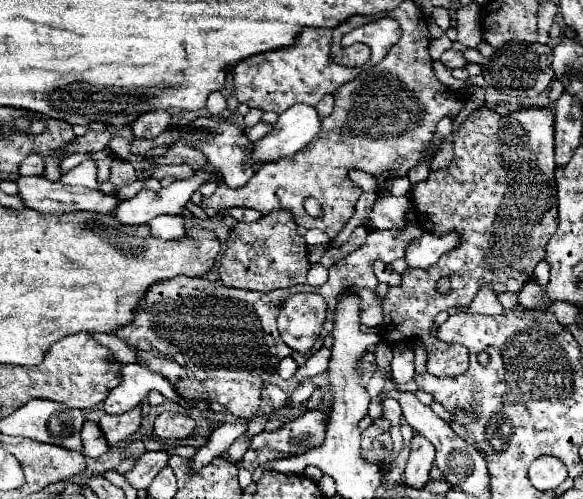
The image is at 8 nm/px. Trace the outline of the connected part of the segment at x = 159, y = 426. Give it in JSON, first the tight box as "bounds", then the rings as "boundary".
{"bounds":[153,412,195,440],"boundary":[[[161,412],[153,422],[153,434],[161,440],[183,440],[189,438],[195,428],[195,422],[185,414]]]}

